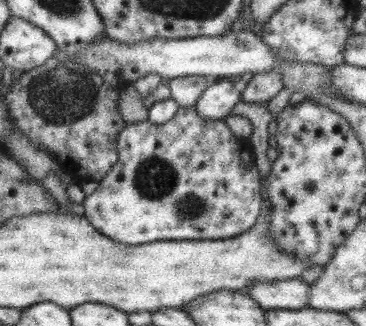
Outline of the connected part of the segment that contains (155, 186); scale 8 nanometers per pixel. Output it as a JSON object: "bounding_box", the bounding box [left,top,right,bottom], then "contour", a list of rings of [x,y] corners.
{"bounding_box":[82,106,264,245],"contour":[[[193,106],[179,107],[176,113],[163,124],[153,124],[147,119],[139,122],[130,122],[122,126],[116,134],[117,160],[116,163],[106,172],[106,175],[98,182],[97,188],[84,196],[82,205],[83,216],[89,224],[104,237],[109,237],[118,243],[128,245],[145,244],[153,241],[164,241],[164,239],[226,239],[237,236],[239,233],[248,231],[260,215],[264,205],[262,194],[262,179],[258,168],[250,165],[252,159],[244,159],[242,153],[242,143],[240,138],[234,137],[225,122],[220,119],[202,119],[195,113]]]}

